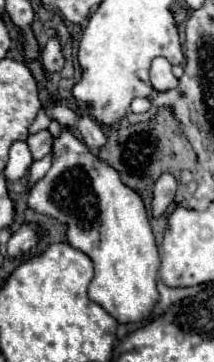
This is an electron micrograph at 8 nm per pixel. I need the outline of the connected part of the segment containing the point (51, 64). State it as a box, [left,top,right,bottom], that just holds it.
[42,36,64,72]

